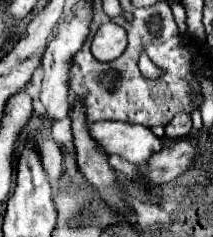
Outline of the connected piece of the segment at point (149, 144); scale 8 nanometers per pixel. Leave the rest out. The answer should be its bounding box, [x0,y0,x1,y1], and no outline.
[89,122,161,166]

